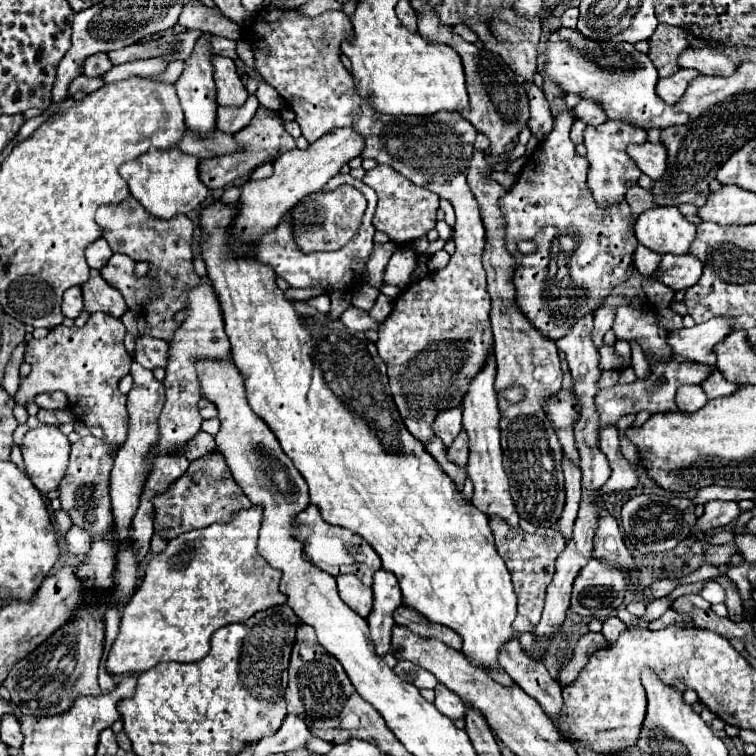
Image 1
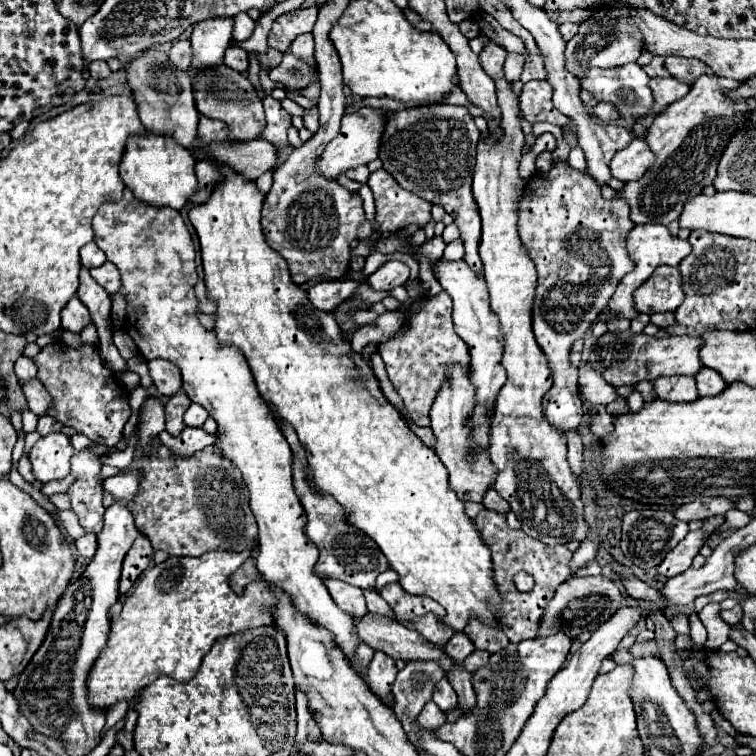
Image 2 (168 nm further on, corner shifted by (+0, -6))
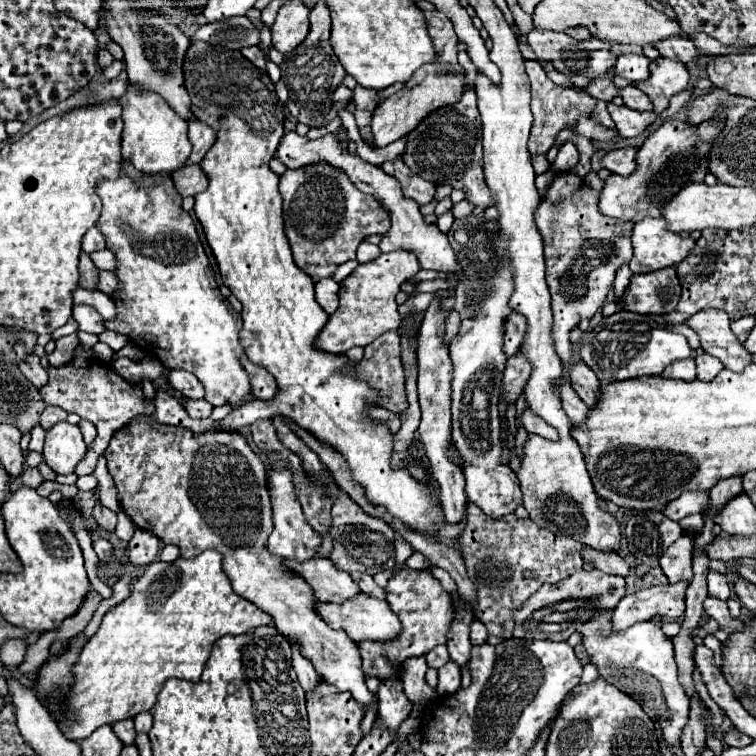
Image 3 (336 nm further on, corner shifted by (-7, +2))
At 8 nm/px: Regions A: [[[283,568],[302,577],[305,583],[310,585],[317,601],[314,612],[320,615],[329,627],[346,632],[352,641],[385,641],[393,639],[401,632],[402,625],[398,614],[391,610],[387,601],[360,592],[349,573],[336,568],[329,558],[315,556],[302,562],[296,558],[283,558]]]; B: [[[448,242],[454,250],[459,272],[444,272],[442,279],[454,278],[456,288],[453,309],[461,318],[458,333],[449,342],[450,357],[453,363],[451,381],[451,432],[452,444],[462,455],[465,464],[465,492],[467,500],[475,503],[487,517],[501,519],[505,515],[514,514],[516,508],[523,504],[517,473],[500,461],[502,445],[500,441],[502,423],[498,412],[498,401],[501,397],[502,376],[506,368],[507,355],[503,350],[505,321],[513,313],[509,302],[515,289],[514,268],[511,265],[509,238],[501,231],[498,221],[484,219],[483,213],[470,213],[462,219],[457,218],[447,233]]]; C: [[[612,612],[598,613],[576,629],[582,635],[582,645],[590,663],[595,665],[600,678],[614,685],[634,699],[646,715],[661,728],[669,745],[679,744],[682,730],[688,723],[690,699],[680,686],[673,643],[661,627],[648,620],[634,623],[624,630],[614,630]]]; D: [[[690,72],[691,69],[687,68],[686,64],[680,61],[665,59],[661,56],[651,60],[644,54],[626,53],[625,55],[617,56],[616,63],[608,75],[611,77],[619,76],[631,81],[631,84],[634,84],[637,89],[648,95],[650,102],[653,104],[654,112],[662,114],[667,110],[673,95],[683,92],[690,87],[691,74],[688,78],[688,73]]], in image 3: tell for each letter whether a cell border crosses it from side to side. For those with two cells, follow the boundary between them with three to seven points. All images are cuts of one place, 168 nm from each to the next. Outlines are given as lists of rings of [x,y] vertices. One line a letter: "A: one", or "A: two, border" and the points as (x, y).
A: two, border (360, 592), (341, 602), (320, 600), (317, 602)
B: one
C: one
D: two, border (651, 60), (646, 78), (633, 83)

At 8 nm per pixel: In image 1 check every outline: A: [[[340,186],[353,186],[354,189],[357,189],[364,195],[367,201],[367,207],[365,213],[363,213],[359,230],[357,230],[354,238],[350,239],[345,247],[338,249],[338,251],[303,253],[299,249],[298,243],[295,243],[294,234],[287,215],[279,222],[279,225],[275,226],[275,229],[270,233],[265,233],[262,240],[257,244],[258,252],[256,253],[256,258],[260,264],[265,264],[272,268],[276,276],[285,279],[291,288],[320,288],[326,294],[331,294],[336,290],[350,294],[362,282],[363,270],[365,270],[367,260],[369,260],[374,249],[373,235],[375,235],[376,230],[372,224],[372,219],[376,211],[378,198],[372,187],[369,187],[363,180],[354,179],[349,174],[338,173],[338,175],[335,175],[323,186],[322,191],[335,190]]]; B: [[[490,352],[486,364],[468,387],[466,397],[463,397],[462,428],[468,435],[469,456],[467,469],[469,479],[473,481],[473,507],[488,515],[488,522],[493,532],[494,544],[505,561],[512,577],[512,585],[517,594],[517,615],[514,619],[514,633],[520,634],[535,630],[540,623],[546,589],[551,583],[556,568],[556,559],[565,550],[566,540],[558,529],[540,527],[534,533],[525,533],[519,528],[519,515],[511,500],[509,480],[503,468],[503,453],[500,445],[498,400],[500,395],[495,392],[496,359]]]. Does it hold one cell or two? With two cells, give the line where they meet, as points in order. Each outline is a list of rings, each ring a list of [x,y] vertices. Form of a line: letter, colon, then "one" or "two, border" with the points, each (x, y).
A: one
B: two, border (488, 516), (500, 516), (509, 525), (518, 528)

